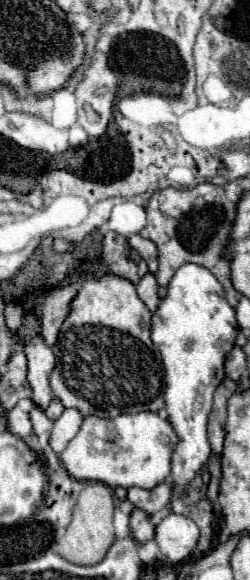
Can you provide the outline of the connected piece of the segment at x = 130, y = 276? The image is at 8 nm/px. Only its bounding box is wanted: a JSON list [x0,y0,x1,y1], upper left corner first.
[108,257,138,283]

